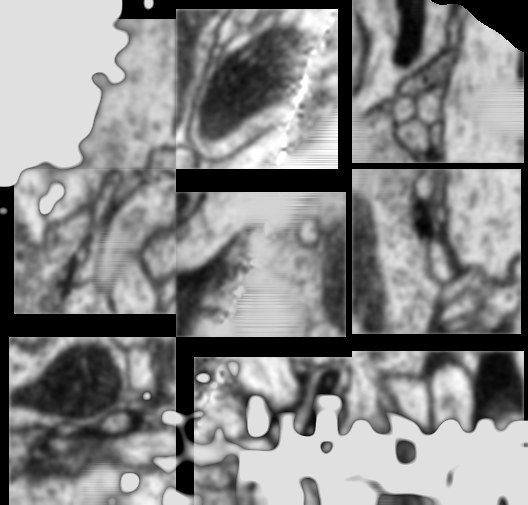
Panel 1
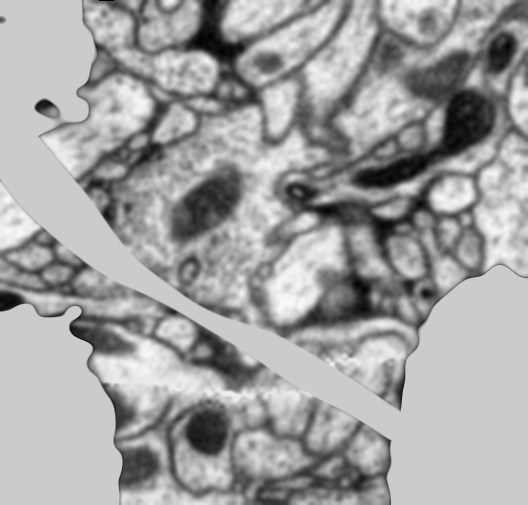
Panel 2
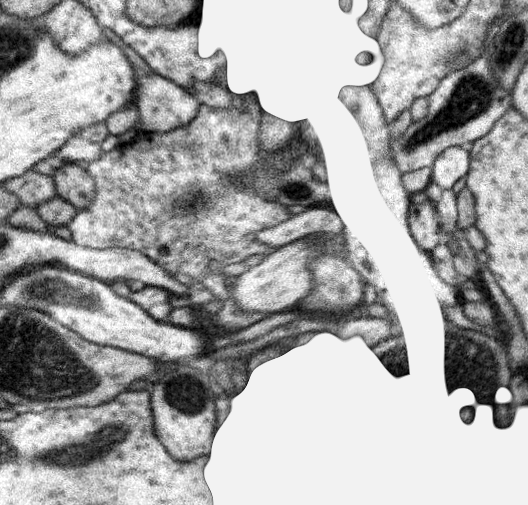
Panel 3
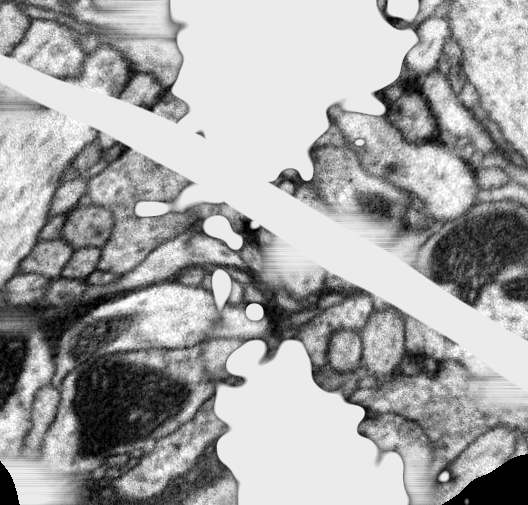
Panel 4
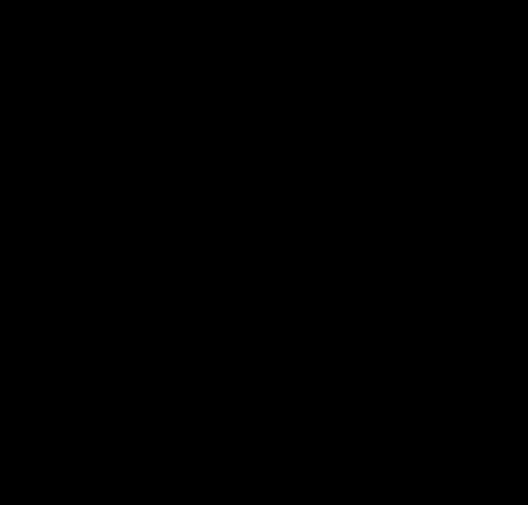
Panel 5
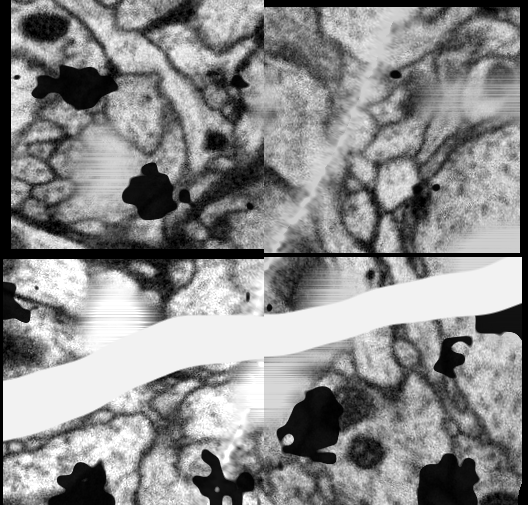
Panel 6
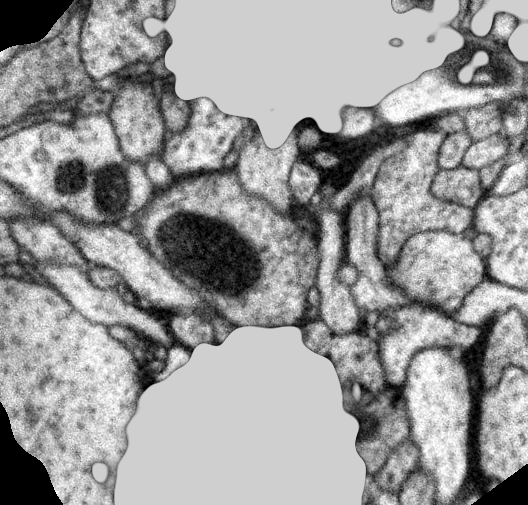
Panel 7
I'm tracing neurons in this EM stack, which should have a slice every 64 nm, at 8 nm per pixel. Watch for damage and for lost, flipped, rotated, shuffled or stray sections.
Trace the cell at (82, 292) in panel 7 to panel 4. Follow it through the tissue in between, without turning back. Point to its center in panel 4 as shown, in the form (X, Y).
(452, 114)

